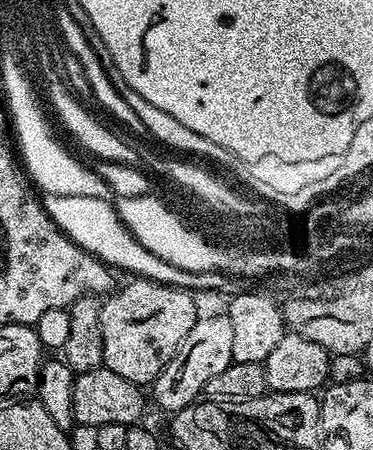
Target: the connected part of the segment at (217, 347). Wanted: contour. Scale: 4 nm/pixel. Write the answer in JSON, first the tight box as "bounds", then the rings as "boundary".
{"bounds":[150,314,234,414],"boundary":[[[227,314],[220,316],[201,315],[190,326],[190,334],[182,338],[174,358],[158,374],[158,378],[152,381],[150,391],[156,399],[156,404],[167,414],[174,414],[186,406],[197,403],[201,399],[206,382],[217,374],[222,374],[226,366],[230,366],[234,354],[234,334],[230,331],[230,318]]]}

